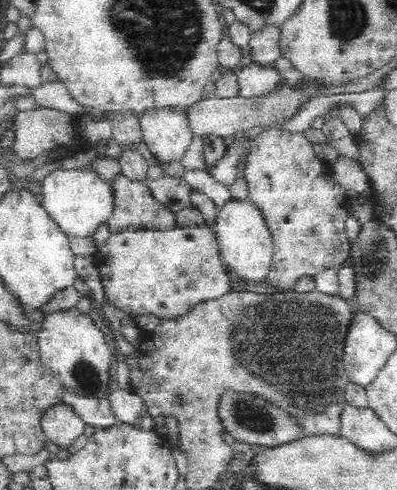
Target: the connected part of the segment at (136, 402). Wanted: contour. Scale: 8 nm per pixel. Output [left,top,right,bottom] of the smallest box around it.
[107,387,153,431]

